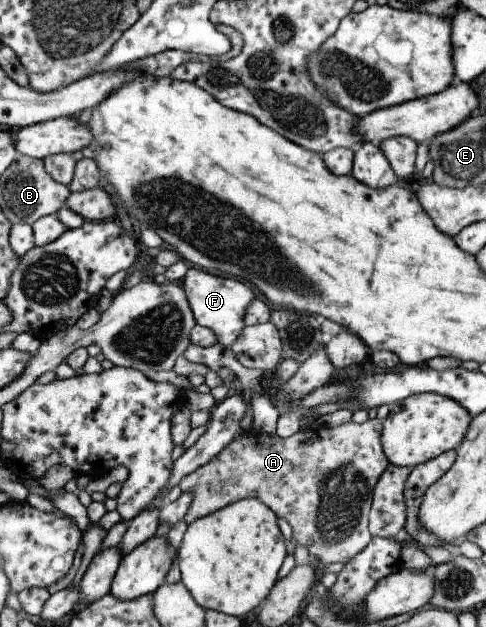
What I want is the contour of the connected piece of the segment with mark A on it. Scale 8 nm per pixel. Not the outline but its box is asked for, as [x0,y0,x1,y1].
[178,419,388,567]

